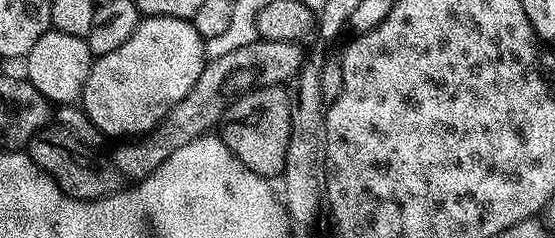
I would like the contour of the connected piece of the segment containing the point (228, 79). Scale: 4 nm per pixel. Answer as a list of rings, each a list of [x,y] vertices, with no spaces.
[[[257,39],[246,43],[246,47],[238,47],[238,51],[229,51],[227,55],[211,58],[205,64],[202,75],[198,75],[198,83],[194,83],[194,87],[190,87],[188,94],[157,123],[152,132],[143,134],[139,138],[140,145],[132,145],[136,143],[121,144],[124,146],[113,155],[112,161],[100,157],[104,155],[101,155],[97,150],[78,143],[78,139],[73,133],[59,127],[45,127],[39,133],[35,133],[32,136],[32,142],[26,146],[26,152],[39,169],[46,171],[46,175],[50,175],[56,180],[58,187],[67,197],[73,197],[79,201],[97,201],[103,197],[110,197],[117,188],[116,181],[112,178],[116,173],[116,169],[122,176],[129,177],[129,182],[139,183],[143,181],[159,165],[166,163],[166,159],[170,159],[170,155],[174,155],[174,151],[186,147],[186,143],[190,143],[190,139],[198,139],[211,134],[219,126],[224,114],[228,111],[228,106],[232,104],[235,98],[243,97],[244,94],[252,92],[255,88],[265,89],[271,85],[284,85],[299,77],[300,69],[304,66],[306,60],[304,47],[303,44],[295,41],[278,43],[277,41]]]

